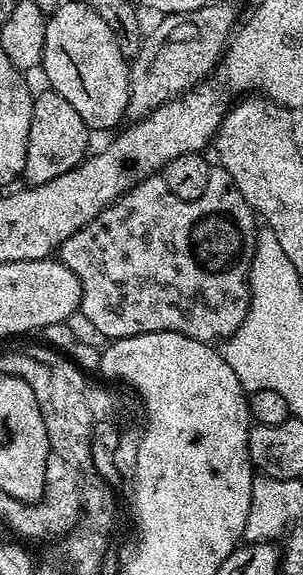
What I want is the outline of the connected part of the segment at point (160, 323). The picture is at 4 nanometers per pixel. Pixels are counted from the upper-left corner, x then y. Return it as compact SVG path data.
M220 168L210 169L207 192L203 192L203 196L199 196L199 200L190 202L179 200L167 188L164 177L156 174L150 178L144 178L127 193L122 194L107 209L104 209L99 216L92 218L83 228L79 228L79 232L73 233L71 237L62 242L59 247L59 260L67 268L71 268L71 272L75 272L81 285L79 311L87 316L108 340L126 338L136 334L150 334L151 332L179 332L183 336L191 336L200 342L213 344L216 343L216 338L218 340L230 338L243 324L249 311L251 286L245 281L250 281L251 267L255 261L253 245L257 242L257 226L259 227L258 219L247 204L247 200L243 200L239 188L235 188L235 180L231 180L227 171Z

